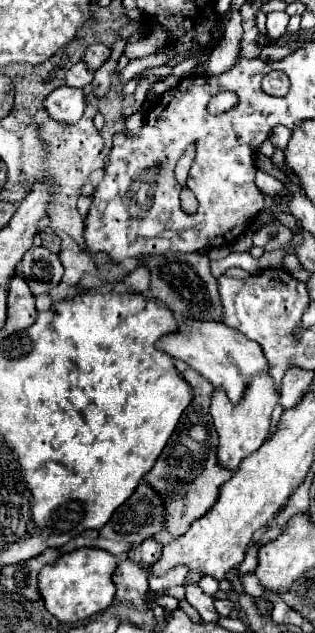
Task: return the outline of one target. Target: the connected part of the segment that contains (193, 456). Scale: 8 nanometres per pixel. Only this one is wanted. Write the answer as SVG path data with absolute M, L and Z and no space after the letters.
M187 369L181 375L193 389L193 403L181 415L181 421L175 433L171 435L169 443L165 445L165 451L159 455L153 469L145 475L145 481L163 495L163 501L167 507L165 523L167 523L169 535L173 537L183 535L197 517L201 517L203 513L207 513L207 509L211 509L213 501L219 495L221 485L233 475L233 473L227 473L227 469L221 469L217 465L217 445L215 445L217 433L209 415L209 405L211 405L215 387L193 369Z

